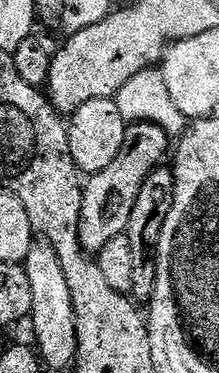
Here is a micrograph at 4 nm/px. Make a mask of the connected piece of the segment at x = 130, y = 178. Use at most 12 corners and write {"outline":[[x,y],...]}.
{"outline":[[129,123],[122,150],[83,185],[80,247],[99,254],[128,227],[169,135]]}

